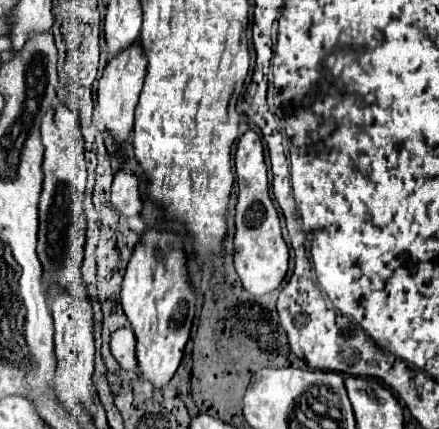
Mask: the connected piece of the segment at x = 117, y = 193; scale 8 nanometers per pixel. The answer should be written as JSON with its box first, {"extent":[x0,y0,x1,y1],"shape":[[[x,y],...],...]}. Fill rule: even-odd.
{"extent":[112,169,142,217],"shape":[[[120,169],[114,173],[112,181],[112,205],[124,215],[134,217],[142,209],[142,197],[138,187],[138,175],[130,169]]]}

